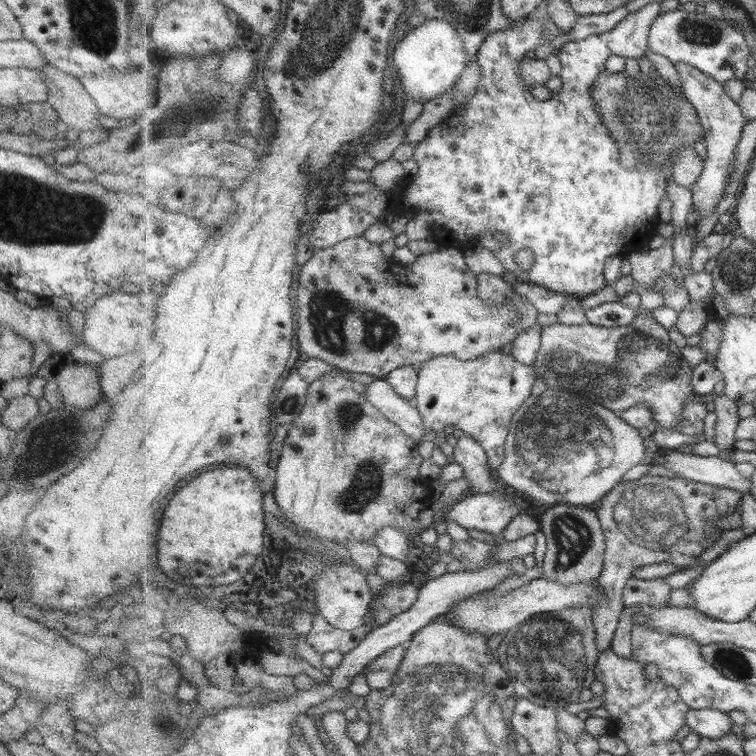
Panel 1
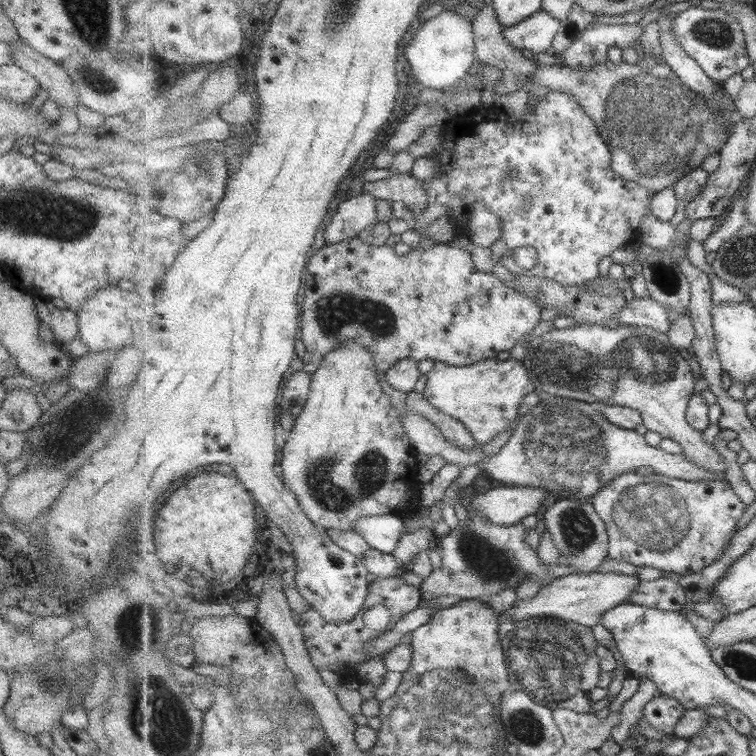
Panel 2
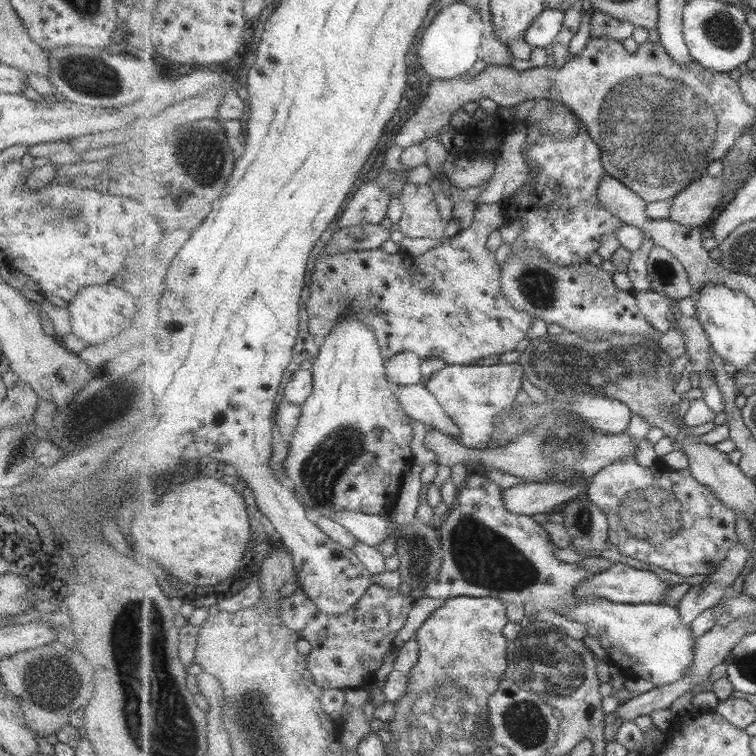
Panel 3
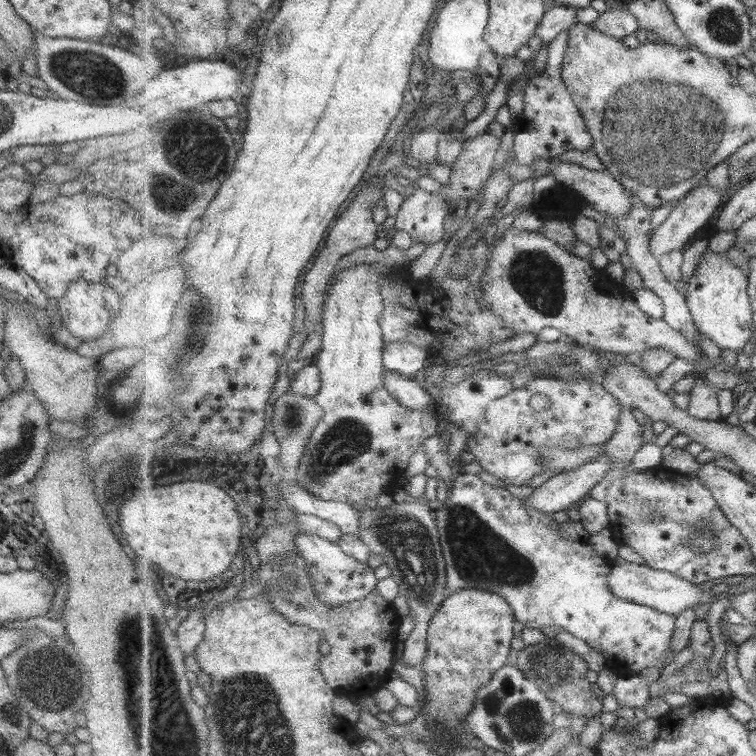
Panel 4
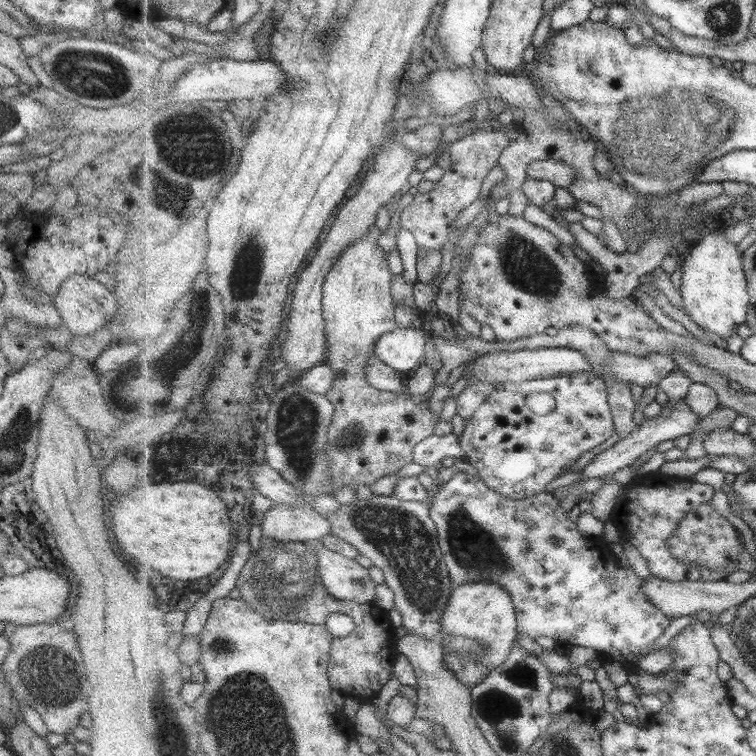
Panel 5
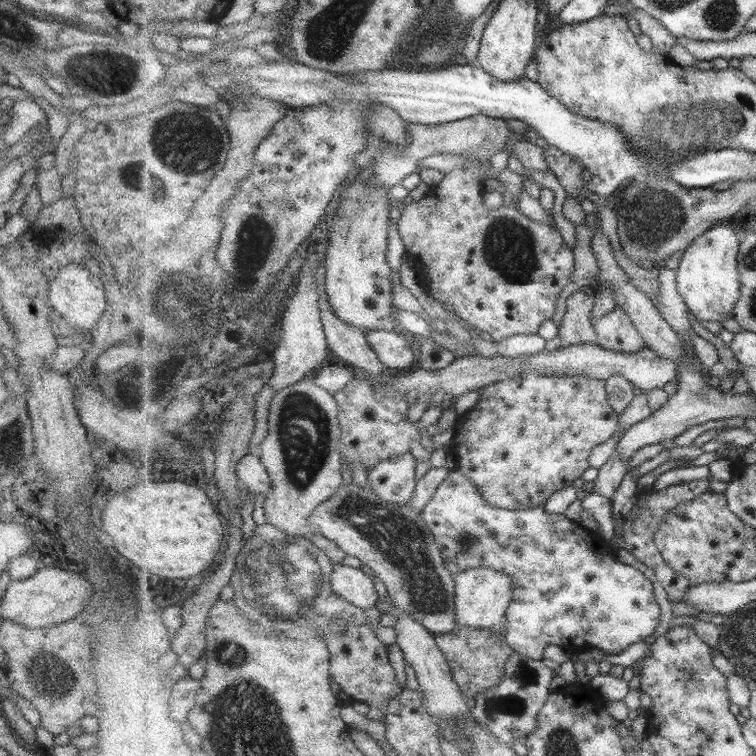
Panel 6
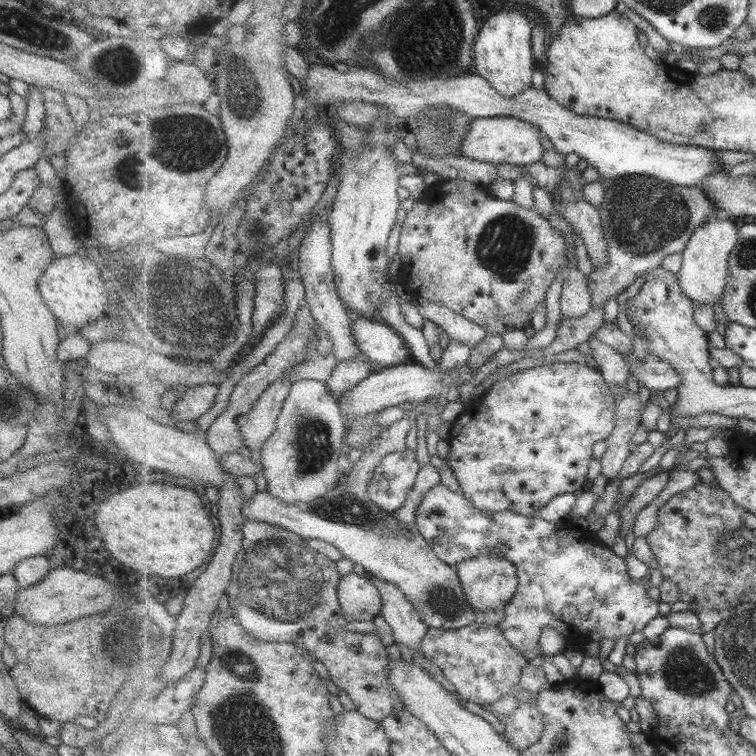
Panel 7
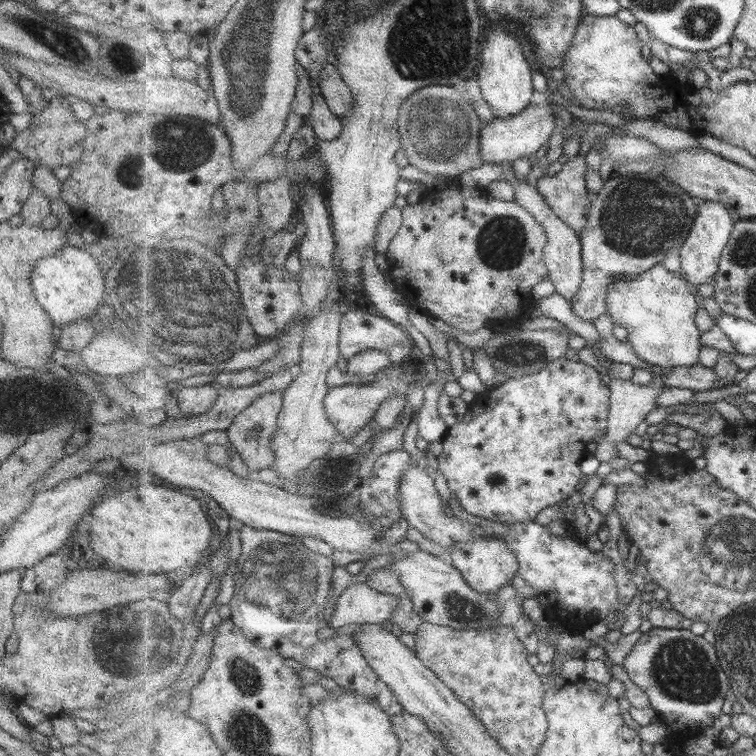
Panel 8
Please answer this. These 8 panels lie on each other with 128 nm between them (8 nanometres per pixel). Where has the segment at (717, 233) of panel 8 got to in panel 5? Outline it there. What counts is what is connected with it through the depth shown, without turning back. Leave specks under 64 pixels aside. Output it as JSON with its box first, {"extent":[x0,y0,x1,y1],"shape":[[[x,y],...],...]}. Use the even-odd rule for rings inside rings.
{"extent":[679,233,750,340],"shape":[[[711,233],[691,245],[681,269],[683,284],[679,290],[693,323],[725,340],[737,335],[737,328],[748,322],[750,304],[747,274],[737,244],[728,241],[722,233]]]}

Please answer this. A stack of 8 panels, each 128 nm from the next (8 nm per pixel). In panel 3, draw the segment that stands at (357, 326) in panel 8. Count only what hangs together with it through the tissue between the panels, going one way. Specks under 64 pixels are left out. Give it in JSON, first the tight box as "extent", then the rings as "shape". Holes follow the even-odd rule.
{"extent":[386,350,425,386],"shape":[[[407,350],[386,361],[386,374],[389,382],[394,386],[419,384],[421,379],[425,378],[421,374],[421,366],[423,366],[423,359]]]}

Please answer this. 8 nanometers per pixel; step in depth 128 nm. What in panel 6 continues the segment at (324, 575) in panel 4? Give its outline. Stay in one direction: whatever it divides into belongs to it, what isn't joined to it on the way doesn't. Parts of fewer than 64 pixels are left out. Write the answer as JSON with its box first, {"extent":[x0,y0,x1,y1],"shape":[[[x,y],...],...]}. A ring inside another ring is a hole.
{"extent":[331,563,379,612],"shape":[[[335,563],[335,573],[331,577],[333,590],[344,599],[361,609],[375,612],[379,594],[375,590],[373,577],[368,576],[360,567],[352,568],[342,563]]]}

